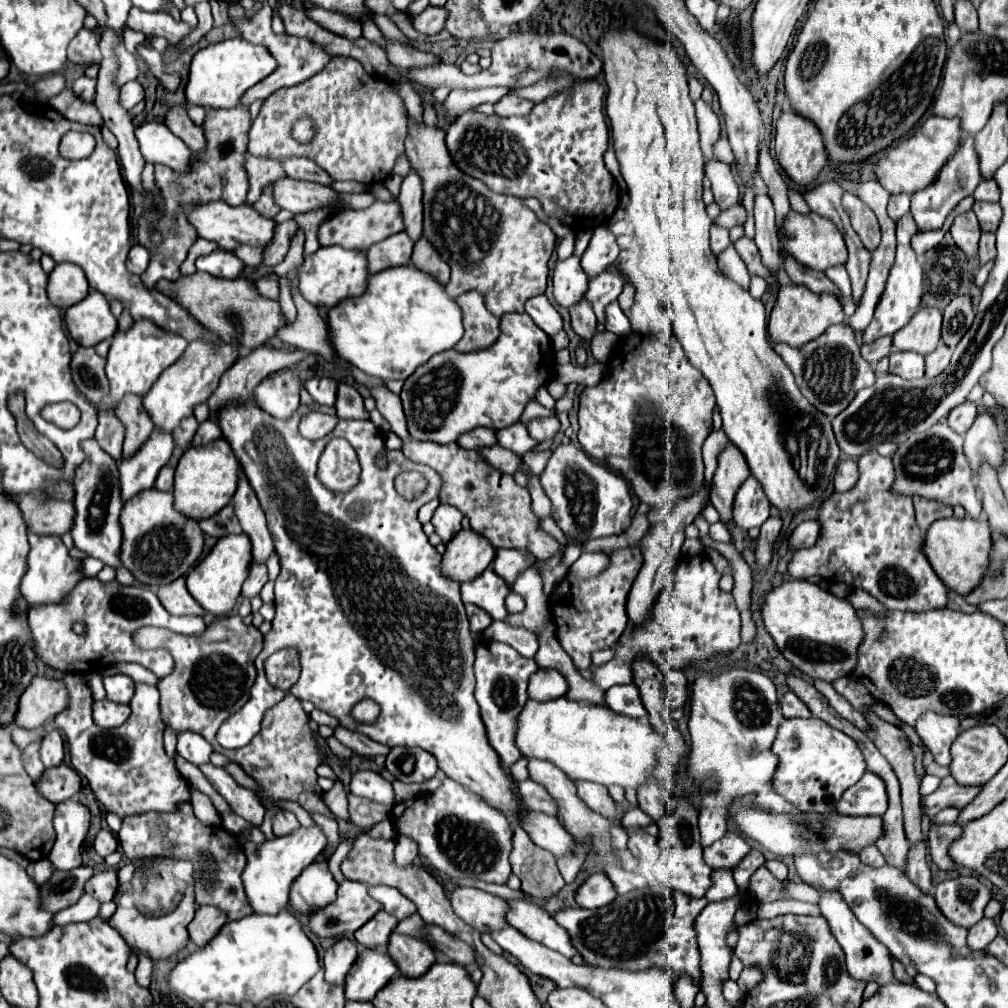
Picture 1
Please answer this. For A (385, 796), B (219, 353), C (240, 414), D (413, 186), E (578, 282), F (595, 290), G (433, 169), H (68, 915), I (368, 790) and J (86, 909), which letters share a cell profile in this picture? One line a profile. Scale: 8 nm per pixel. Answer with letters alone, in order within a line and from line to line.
A I
B
C
D
E
F
G
H J

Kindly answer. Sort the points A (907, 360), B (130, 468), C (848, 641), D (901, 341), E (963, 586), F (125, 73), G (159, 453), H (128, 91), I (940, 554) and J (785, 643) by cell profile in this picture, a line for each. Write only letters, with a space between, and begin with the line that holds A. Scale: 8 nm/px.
A
B G
C J
D
E I
F
H

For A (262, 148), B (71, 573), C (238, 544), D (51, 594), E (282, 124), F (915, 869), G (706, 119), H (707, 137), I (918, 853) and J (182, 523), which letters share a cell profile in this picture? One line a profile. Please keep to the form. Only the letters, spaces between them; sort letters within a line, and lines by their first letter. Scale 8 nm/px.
A E
B D
C
F I
G H
J

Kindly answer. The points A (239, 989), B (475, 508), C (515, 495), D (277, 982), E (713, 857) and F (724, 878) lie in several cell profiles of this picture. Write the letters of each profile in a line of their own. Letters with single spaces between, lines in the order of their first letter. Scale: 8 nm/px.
A D
B C
E
F

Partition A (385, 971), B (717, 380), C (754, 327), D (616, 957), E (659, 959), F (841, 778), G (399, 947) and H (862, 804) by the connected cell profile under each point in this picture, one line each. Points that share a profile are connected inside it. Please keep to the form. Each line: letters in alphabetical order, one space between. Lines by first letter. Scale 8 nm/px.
A
B C
D E
F
G
H

